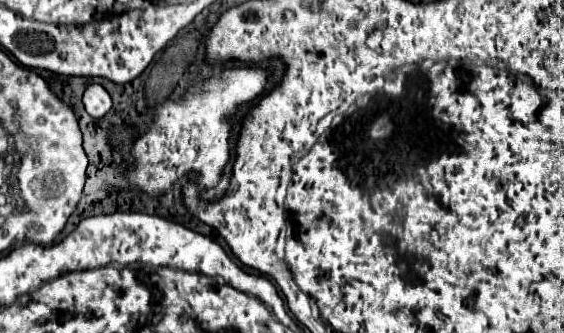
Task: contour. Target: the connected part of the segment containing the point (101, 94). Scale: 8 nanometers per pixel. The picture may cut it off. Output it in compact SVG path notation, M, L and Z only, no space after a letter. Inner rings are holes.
M93 83L83 93L83 105L85 105L85 111L91 117L99 119L99 117L103 117L111 109L111 97L109 97L109 93L101 85Z

